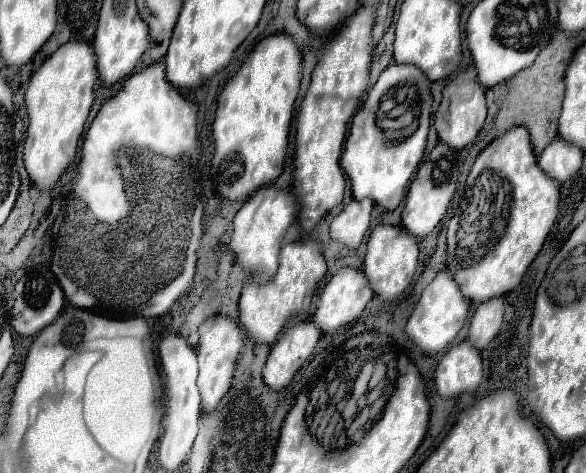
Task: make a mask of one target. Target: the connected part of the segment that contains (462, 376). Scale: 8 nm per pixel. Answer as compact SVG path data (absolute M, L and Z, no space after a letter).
M469 340L451 346L437 364L435 386L439 396L453 398L461 392L473 392L483 378L481 352Z

